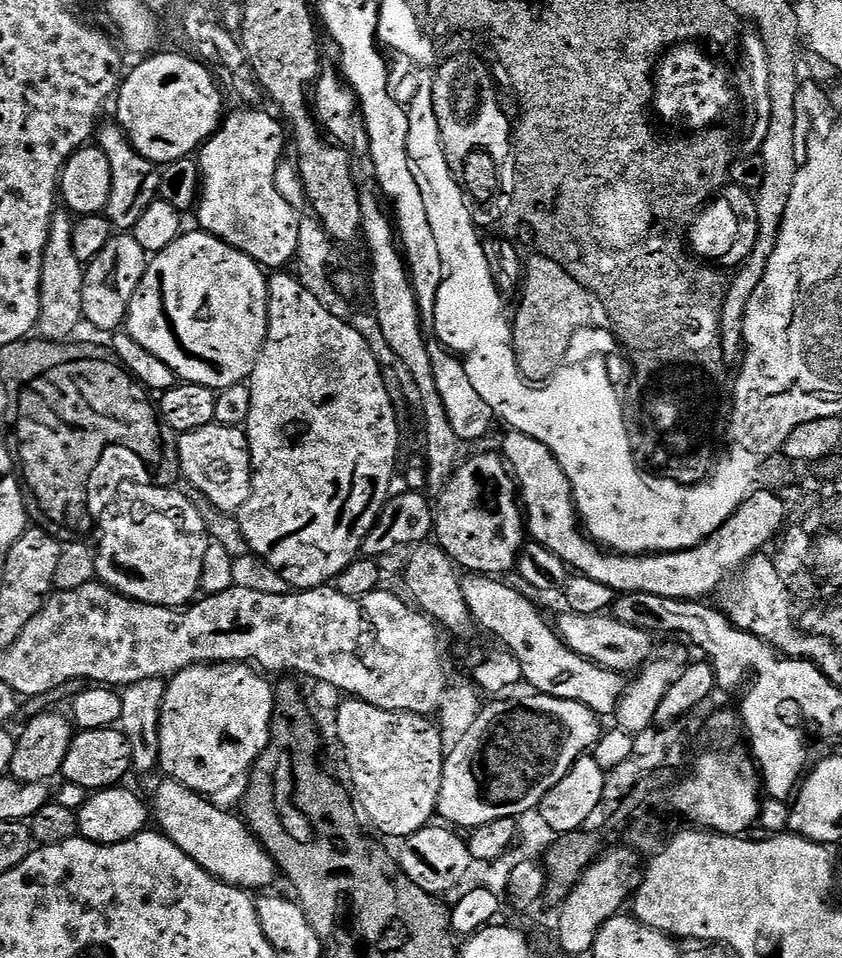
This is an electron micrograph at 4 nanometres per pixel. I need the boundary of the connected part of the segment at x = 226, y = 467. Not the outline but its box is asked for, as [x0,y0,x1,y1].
[179,422,252,513]

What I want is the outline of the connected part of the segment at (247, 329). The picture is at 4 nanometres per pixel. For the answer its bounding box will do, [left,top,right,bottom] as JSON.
[126,231,268,390]

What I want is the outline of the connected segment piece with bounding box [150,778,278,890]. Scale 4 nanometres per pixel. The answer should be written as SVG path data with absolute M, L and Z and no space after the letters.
M164 778L161 781L152 800L150 799L150 808L154 813L155 823L156 820L160 823L157 824L159 831L169 836L174 842L174 846L178 846L178 850L182 850L182 854L194 858L194 862L198 862L198 866L202 866L202 870L206 870L213 878L224 884L234 884L245 890L253 890L252 888L271 889L268 887L275 882L276 876L278 880L276 864L272 861L271 854L262 847L255 834L250 831L237 813L235 816L234 813L219 808L218 805L212 804L216 802L201 796L198 792L191 792L189 788L182 786L177 780Z

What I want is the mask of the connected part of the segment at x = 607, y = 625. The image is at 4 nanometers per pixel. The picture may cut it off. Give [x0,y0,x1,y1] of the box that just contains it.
[554,610,654,674]

